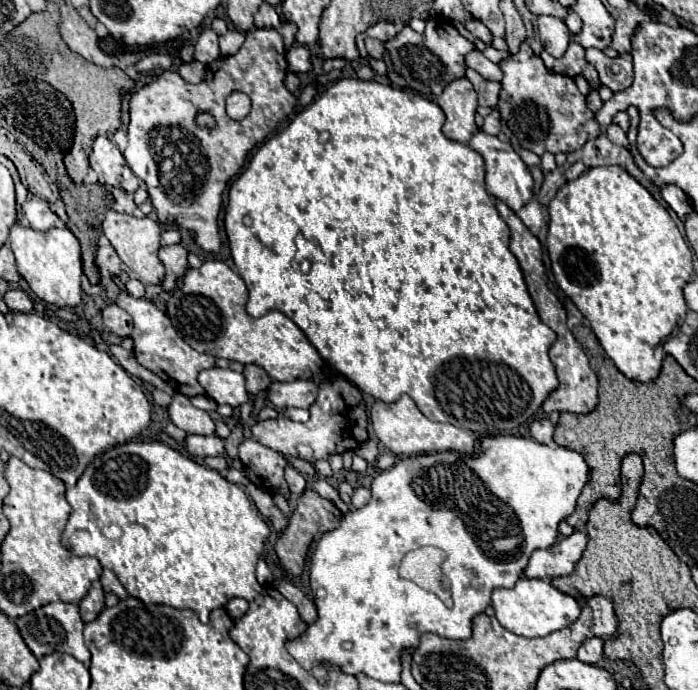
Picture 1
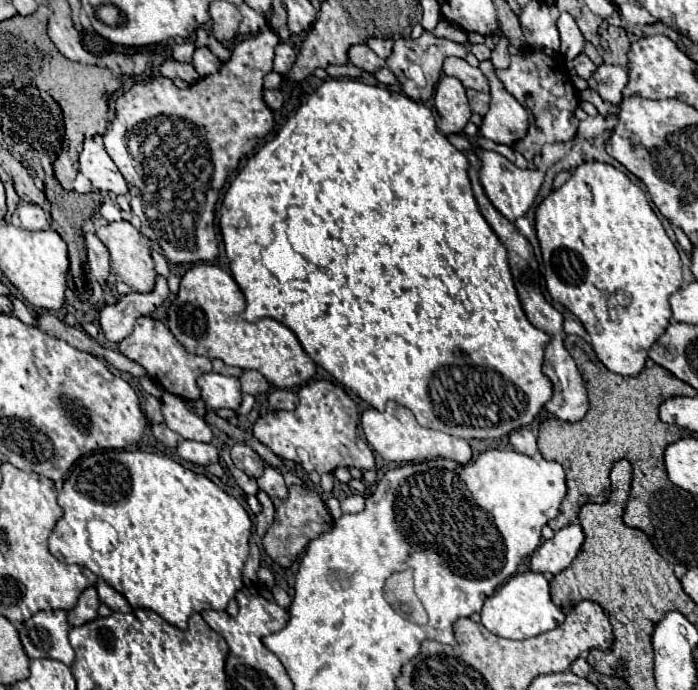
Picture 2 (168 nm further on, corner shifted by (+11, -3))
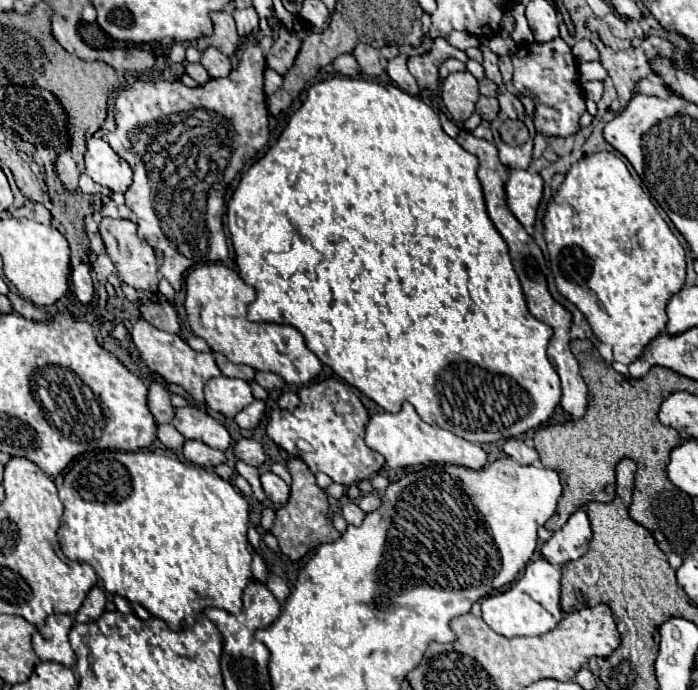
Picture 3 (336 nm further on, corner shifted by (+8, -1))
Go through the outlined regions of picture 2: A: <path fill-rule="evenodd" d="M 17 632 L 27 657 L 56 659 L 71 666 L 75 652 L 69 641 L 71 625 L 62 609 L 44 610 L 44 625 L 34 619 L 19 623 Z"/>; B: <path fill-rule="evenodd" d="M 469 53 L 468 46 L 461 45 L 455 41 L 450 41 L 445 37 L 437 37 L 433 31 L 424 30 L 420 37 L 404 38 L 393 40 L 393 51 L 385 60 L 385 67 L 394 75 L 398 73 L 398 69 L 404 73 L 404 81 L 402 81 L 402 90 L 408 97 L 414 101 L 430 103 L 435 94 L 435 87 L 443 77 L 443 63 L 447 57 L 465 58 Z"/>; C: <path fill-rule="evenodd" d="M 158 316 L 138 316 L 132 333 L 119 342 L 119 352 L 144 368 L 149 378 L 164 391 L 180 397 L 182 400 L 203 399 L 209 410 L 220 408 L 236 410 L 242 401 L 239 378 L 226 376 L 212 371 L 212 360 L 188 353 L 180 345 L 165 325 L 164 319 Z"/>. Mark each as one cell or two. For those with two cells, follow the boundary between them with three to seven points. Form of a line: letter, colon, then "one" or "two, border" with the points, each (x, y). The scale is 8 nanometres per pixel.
A: one
B: one
C: two, border (211, 372), (204, 372), (196, 380), (201, 397)

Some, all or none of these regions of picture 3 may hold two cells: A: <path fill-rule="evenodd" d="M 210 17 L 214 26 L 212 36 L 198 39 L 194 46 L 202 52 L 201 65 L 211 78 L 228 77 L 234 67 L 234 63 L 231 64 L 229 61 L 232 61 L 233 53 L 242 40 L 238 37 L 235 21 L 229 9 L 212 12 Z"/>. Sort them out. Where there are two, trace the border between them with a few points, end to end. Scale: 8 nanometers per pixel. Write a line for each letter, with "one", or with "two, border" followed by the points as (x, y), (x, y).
A: two, border (202, 52), (212, 45), (231, 57)

